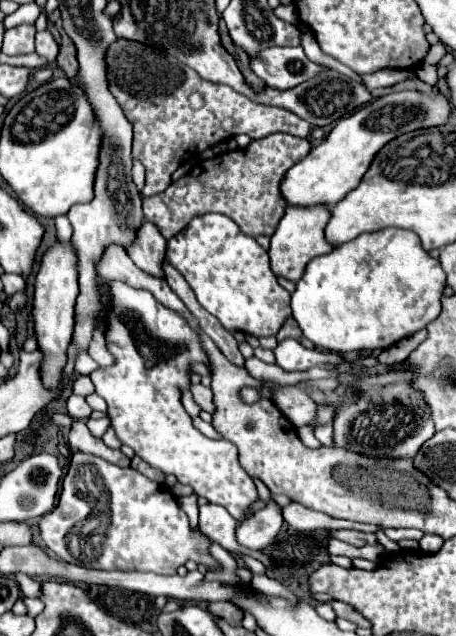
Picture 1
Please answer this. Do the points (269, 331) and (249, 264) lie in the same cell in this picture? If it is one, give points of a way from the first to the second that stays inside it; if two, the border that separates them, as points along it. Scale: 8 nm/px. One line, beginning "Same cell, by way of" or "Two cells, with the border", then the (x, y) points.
Same cell, by way of (268, 331), (265, 324)

